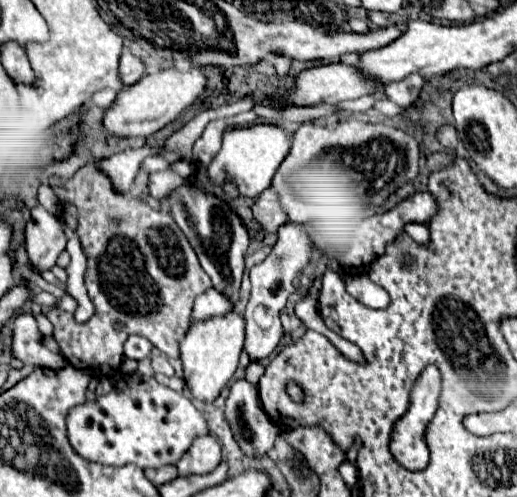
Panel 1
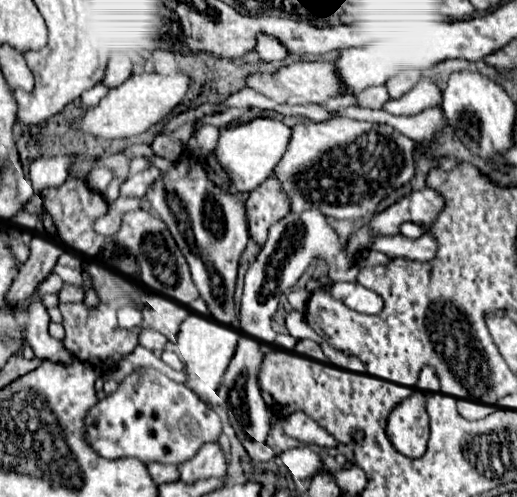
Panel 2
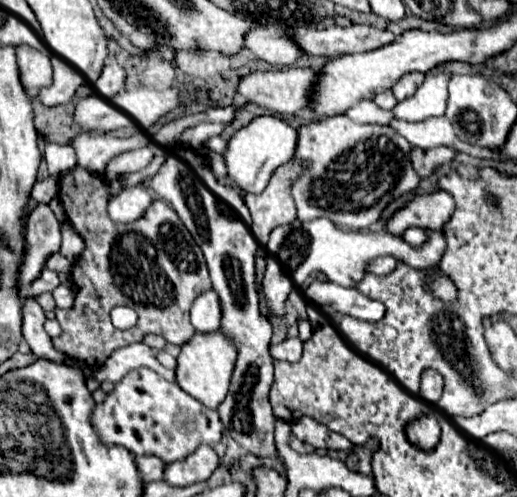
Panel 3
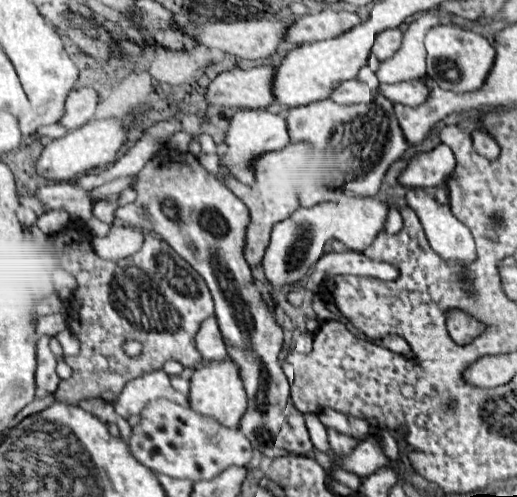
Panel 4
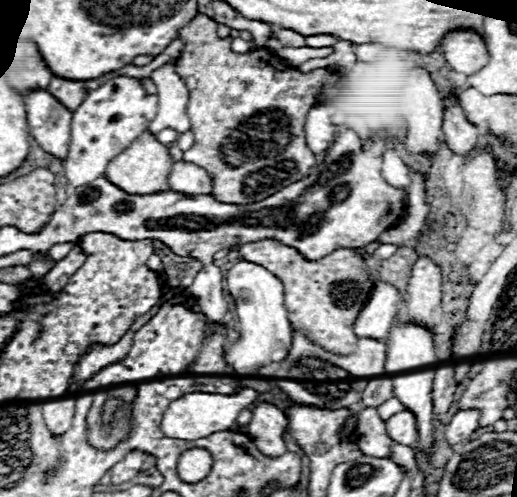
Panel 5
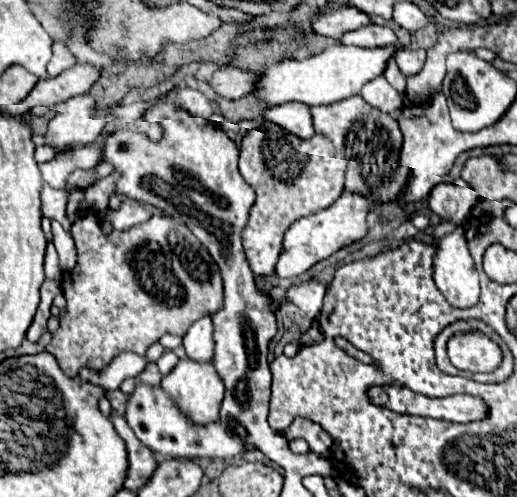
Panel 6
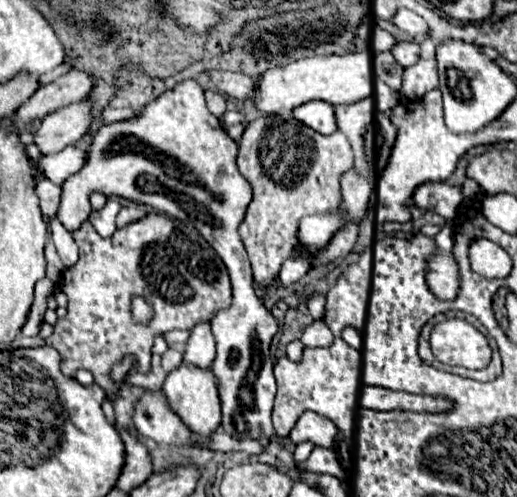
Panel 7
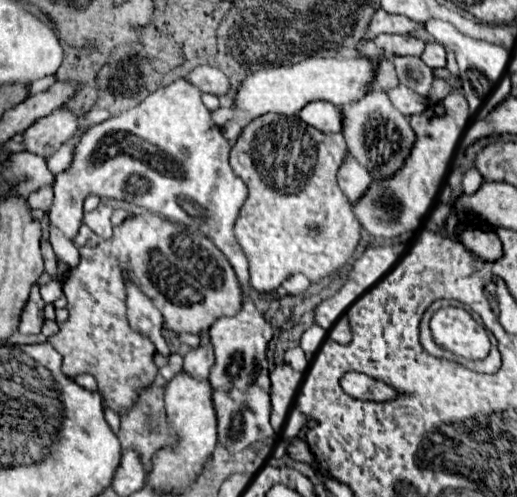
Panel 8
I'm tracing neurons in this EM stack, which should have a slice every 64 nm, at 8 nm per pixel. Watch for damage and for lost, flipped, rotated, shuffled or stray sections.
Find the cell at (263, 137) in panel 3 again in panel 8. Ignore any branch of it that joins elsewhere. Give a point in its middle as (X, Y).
(328, 118)

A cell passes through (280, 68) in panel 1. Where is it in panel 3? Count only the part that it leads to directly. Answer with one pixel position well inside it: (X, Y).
(273, 42)

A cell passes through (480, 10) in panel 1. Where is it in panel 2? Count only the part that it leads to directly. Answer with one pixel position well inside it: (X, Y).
(484, 1)

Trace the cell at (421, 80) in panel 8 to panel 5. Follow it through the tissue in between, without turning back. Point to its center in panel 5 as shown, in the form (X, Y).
(386, 409)

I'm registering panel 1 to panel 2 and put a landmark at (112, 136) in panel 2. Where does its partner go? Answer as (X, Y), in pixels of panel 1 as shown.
(120, 135)

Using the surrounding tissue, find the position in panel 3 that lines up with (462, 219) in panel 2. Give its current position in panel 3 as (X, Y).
(466, 223)

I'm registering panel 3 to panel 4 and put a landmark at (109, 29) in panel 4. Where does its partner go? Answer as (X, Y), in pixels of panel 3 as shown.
(142, 10)

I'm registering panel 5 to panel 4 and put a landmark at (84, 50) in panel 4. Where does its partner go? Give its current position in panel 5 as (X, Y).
(513, 166)

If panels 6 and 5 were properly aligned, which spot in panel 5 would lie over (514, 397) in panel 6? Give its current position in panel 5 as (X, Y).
(64, 454)

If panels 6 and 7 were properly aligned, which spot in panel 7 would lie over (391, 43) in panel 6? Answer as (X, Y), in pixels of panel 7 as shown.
(384, 43)

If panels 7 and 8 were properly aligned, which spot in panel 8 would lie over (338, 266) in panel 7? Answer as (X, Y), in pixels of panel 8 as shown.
(336, 270)

